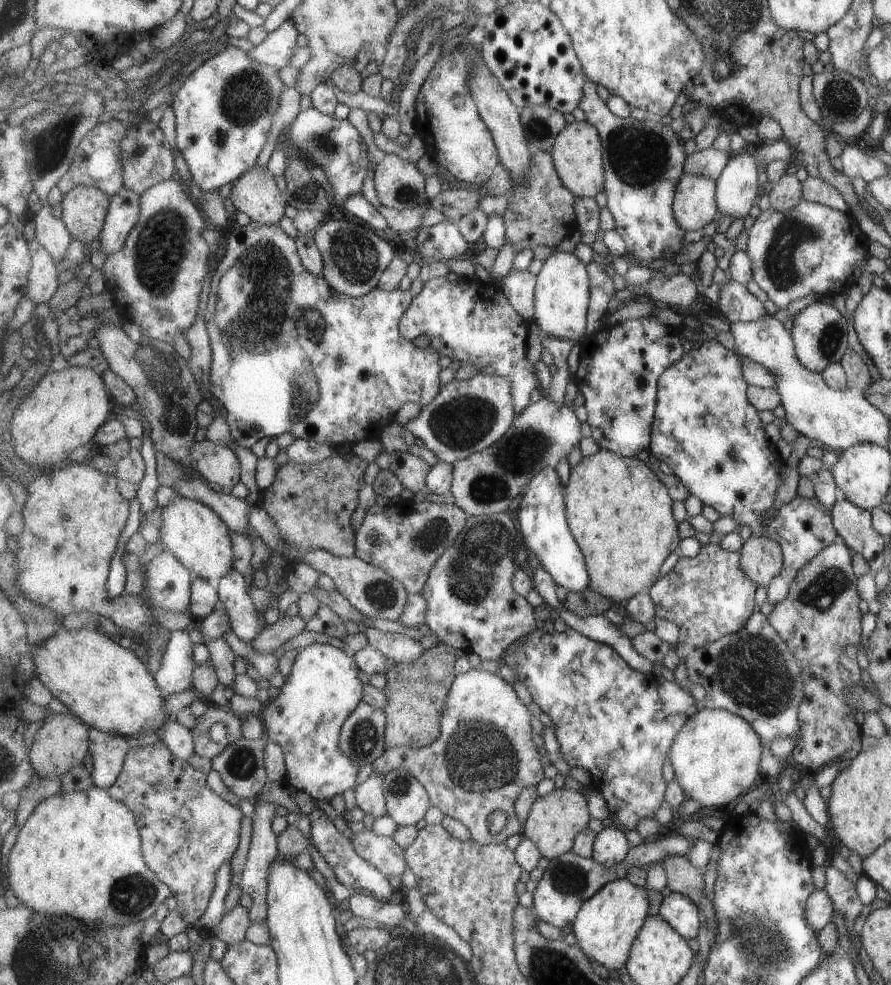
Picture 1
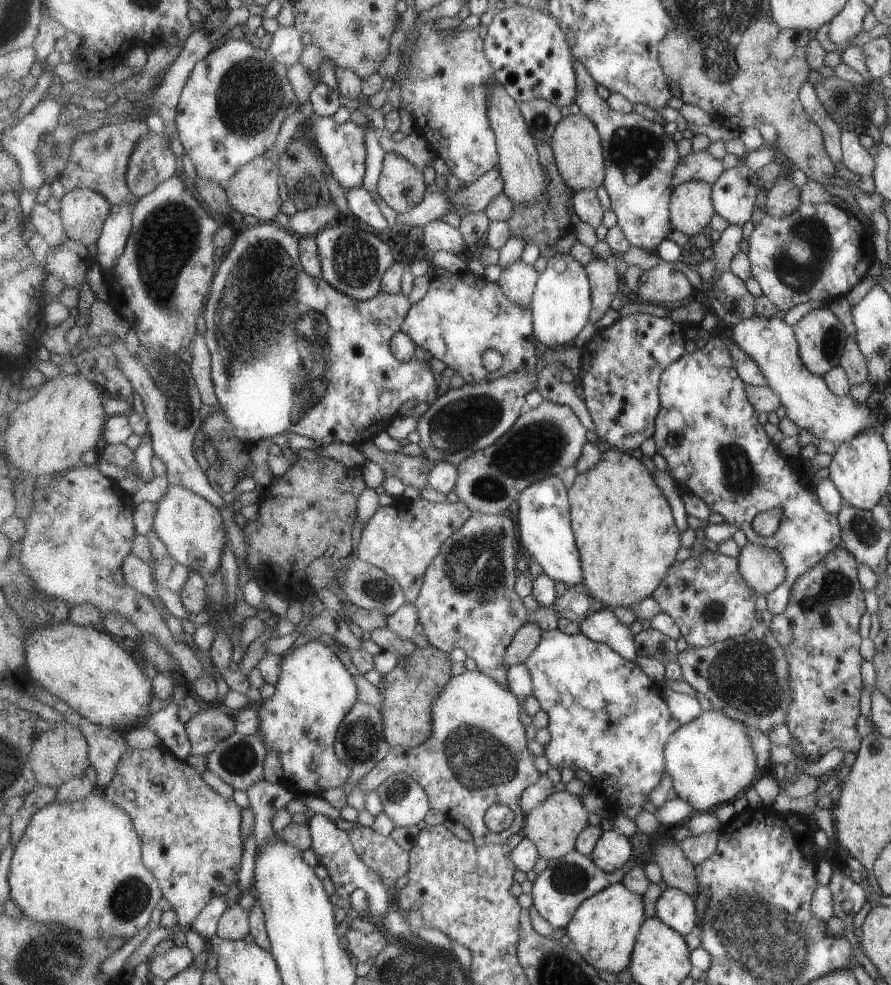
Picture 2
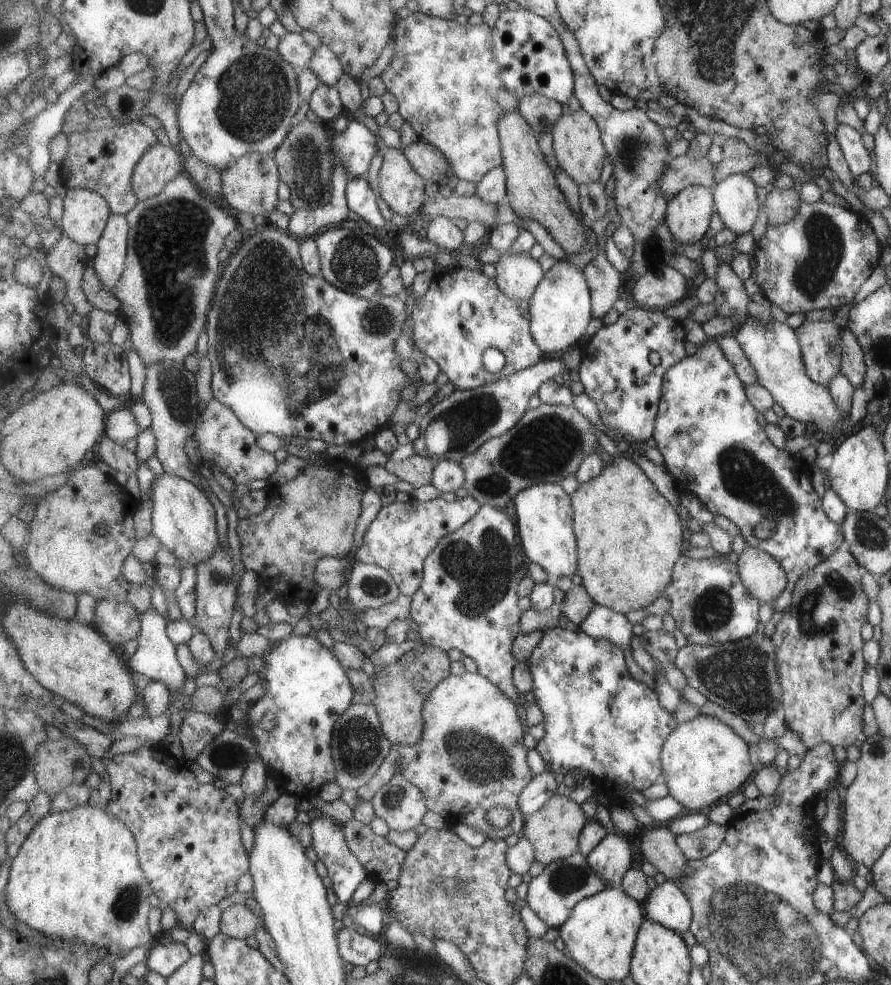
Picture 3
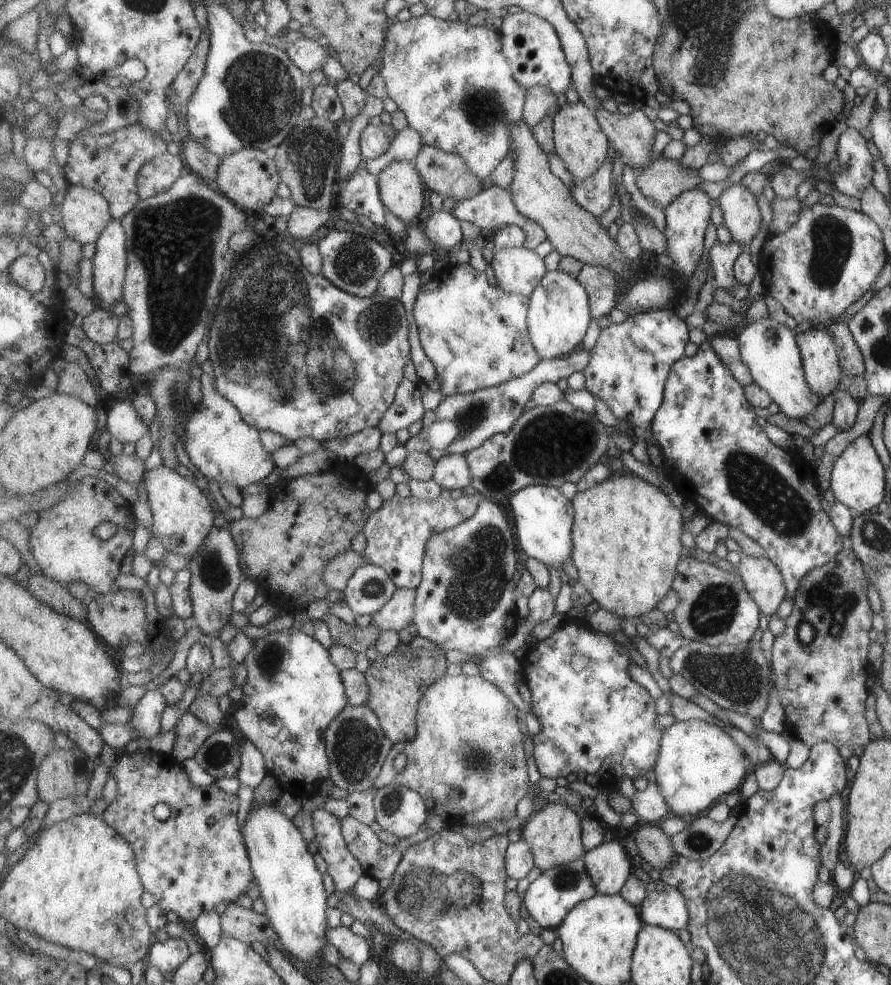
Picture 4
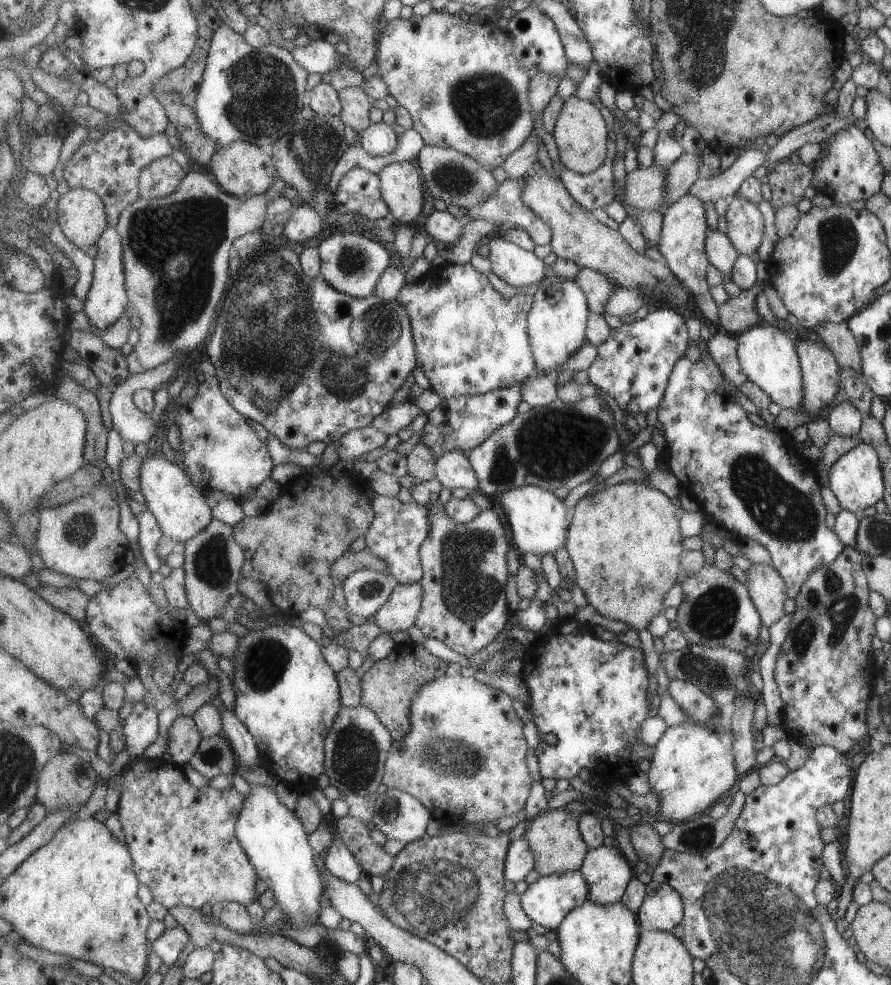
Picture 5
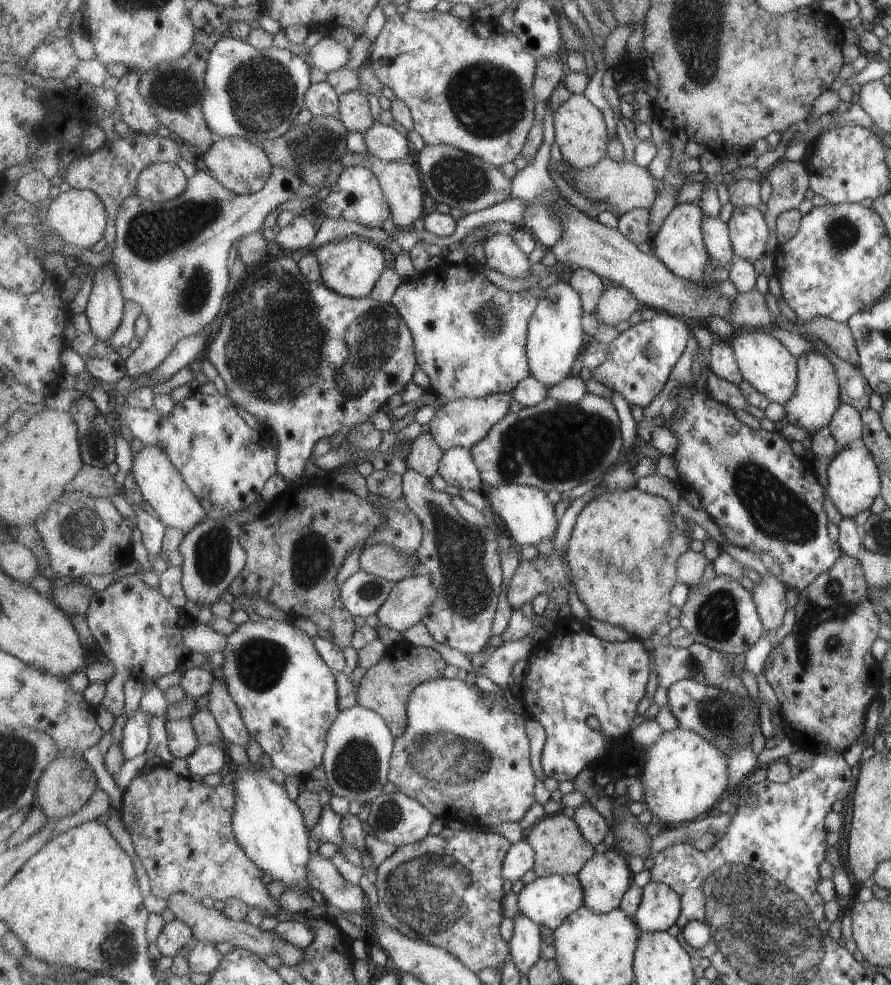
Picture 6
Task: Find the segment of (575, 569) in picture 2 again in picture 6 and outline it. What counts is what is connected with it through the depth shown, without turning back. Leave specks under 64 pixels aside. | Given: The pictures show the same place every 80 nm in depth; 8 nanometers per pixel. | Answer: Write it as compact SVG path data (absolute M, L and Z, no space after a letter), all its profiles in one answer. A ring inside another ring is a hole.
M504 484L493 487L485 493L489 506L503 520L516 547L539 544L543 540L553 540L559 528L555 518L555 505L549 500L548 493L531 485Z

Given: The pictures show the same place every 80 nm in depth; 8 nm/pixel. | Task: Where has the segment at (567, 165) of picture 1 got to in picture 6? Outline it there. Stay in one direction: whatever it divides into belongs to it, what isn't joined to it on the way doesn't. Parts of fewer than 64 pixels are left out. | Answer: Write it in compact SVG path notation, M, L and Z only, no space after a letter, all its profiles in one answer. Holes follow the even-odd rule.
M573 93L573 96L564 102L553 115L556 142L560 144L560 150L567 164L583 170L595 167L606 158L609 130L605 124L605 116L585 94Z

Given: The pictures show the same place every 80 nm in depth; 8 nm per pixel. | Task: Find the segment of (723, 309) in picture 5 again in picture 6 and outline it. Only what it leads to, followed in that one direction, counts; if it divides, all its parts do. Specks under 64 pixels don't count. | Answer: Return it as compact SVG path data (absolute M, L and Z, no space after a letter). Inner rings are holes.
M756 288L748 293L738 293L734 300L734 307L728 316L734 330L740 326L762 329L776 324L773 314L767 308L765 296Z

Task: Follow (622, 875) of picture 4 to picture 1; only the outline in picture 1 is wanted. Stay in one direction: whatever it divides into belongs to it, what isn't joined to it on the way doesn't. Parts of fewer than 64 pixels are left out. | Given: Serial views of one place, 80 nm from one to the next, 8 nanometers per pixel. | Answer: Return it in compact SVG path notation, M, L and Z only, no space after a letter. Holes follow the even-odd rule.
M613 825L598 833L593 858L602 865L613 867L617 863L623 863L630 852L631 844L626 832Z

